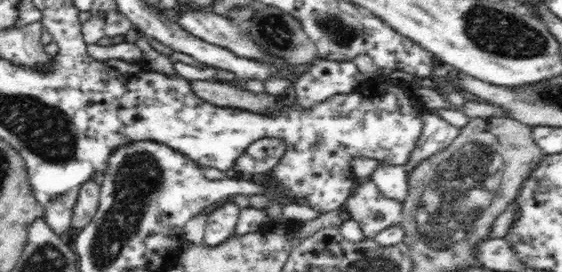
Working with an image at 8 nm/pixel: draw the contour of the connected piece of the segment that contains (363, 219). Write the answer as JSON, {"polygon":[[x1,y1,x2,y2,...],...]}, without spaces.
{"polygon":[[370,180,364,181,354,195,348,195,344,204,352,219,356,219,364,231,364,239,372,239,385,228,400,225,403,220,403,203,396,202,396,198,388,198]]}

